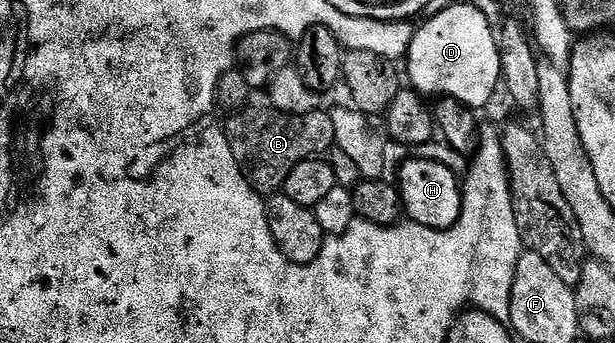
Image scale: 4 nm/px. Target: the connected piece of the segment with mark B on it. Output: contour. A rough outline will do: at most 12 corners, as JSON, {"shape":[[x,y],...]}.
{"shape":[[251,93],[224,141],[263,196],[335,149],[325,109],[280,112]]}

